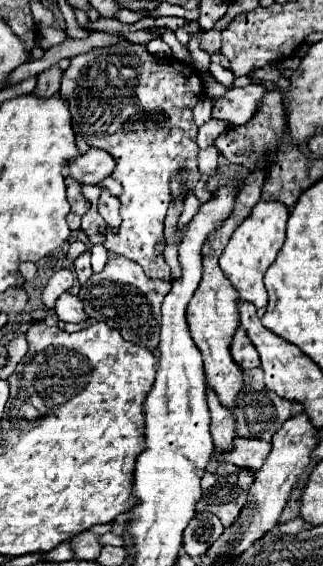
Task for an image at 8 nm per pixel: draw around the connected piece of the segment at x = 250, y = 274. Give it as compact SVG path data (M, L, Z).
M259 201L253 209L253 213L235 229L231 235L231 241L227 243L223 255L221 255L221 269L231 281L231 285L239 291L239 297L243 301L253 303L257 309L267 307L267 289L263 285L263 275L269 269L269 265L277 259L279 249L285 241L285 225L289 219L289 211L285 205L279 205L279 201Z

